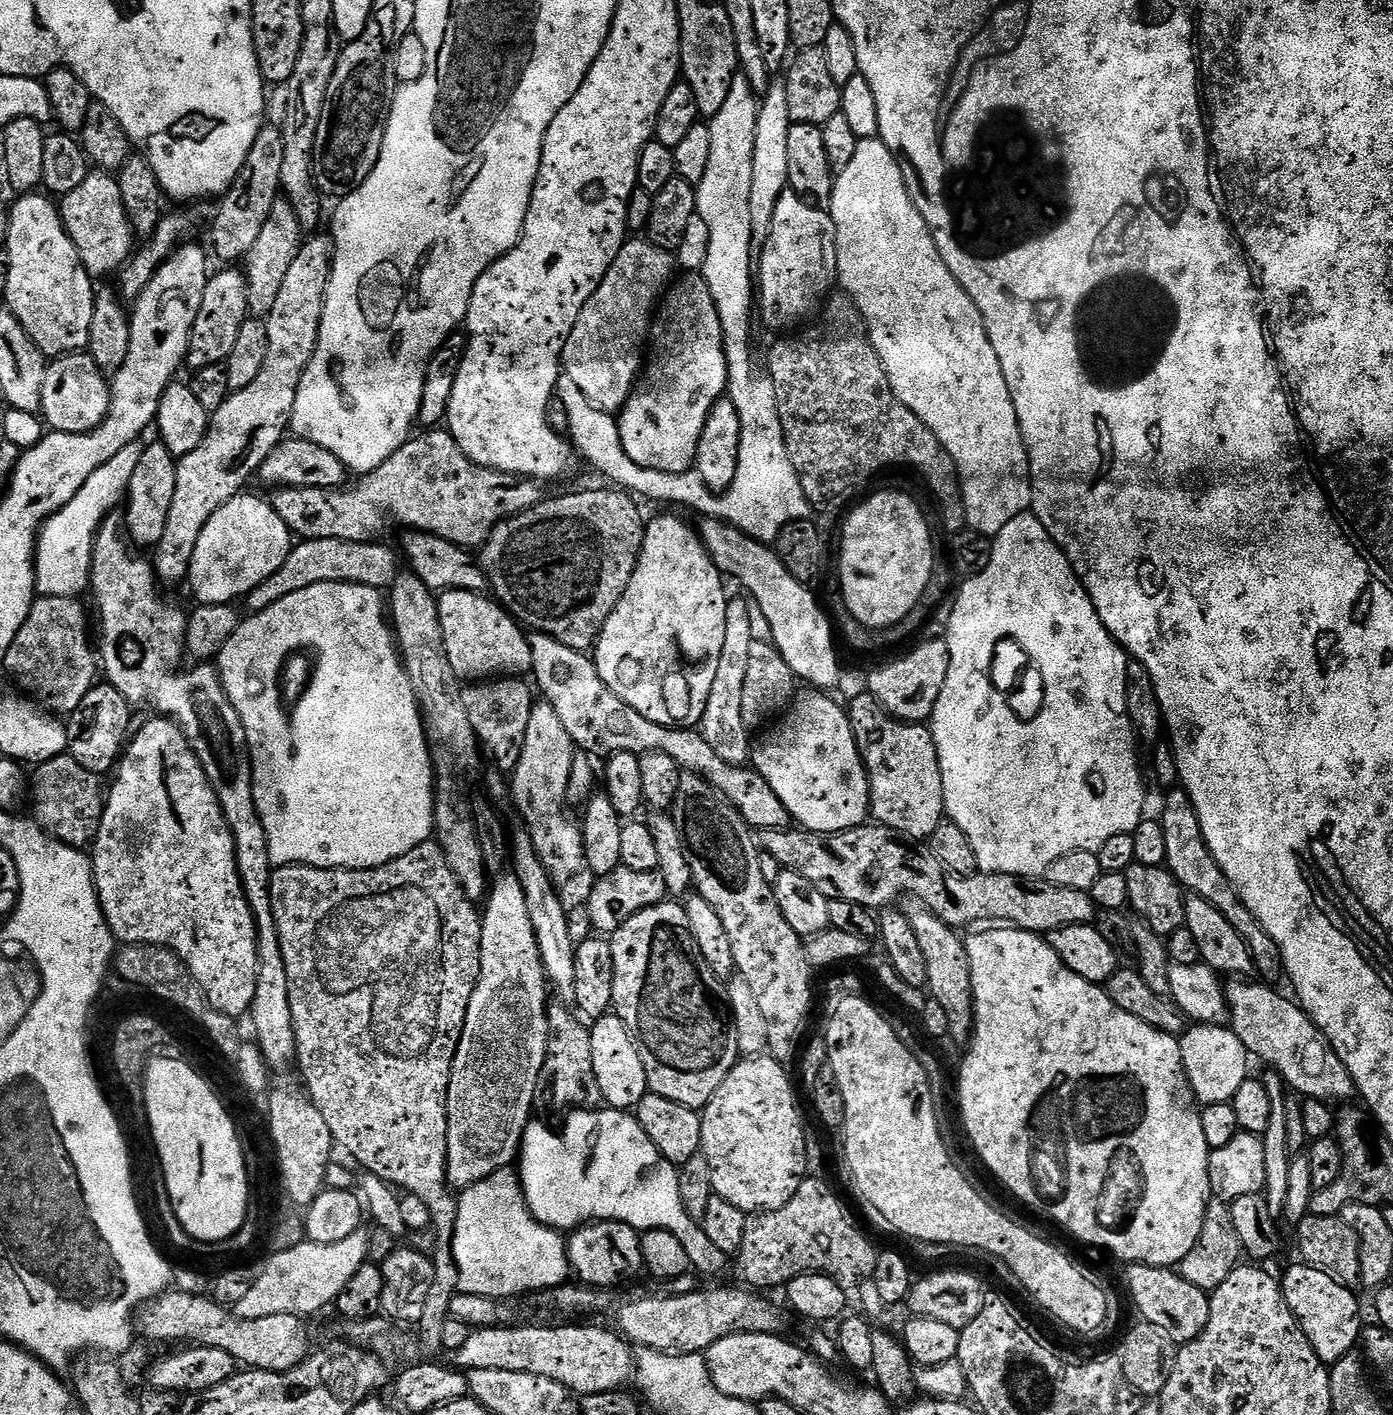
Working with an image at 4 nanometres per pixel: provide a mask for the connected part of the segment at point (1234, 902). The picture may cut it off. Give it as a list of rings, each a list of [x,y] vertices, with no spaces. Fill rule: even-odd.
[[[1180,786],[1173,787],[1165,796],[1168,797],[1164,800],[1164,813],[1159,813],[1158,819],[1162,830],[1166,833],[1164,864],[1168,871],[1189,893],[1206,898],[1206,902],[1210,902],[1210,906],[1214,906],[1214,910],[1218,910],[1218,914],[1222,914],[1222,918],[1230,922],[1230,926],[1234,926],[1238,934],[1242,934],[1242,942],[1246,942],[1246,950],[1250,950],[1255,975],[1260,975],[1257,977],[1261,981],[1276,982],[1272,980],[1278,979],[1279,976],[1281,979],[1285,971],[1278,946],[1274,938],[1270,938],[1270,934],[1262,930],[1258,918],[1254,918],[1254,914],[1246,910],[1246,906],[1240,901],[1240,896],[1226,878],[1226,874],[1222,874],[1218,862],[1214,862],[1202,838],[1202,826],[1198,822],[1198,814],[1194,810],[1191,798]]]

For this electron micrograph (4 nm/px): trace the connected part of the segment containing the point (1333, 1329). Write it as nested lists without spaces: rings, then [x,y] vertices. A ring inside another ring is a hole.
[[[1296,1262],[1296,1265],[1285,1276],[1282,1276],[1282,1287],[1286,1302],[1298,1322],[1302,1334],[1306,1334],[1310,1346],[1316,1351],[1322,1363],[1329,1366],[1337,1364],[1340,1359],[1349,1355],[1355,1349],[1352,1348],[1355,1344],[1357,1347],[1362,1336],[1362,1323],[1360,1324],[1360,1304],[1356,1301],[1357,1293],[1353,1289],[1342,1286],[1330,1274],[1312,1268],[1309,1264],[1303,1262]]]

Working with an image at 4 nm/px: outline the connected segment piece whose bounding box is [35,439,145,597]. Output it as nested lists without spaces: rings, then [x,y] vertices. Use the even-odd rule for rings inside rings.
[[[138,439],[130,442],[130,446],[124,447],[123,450],[118,450],[118,454],[114,458],[110,458],[110,462],[106,462],[98,470],[94,470],[94,474],[90,474],[90,478],[86,478],[82,490],[78,490],[78,494],[74,494],[74,498],[69,504],[62,506],[60,512],[56,512],[49,520],[44,521],[38,533],[35,558],[36,591],[40,596],[79,597],[80,591],[83,588],[85,591],[89,587],[92,574],[92,547],[96,541],[96,533],[100,531],[105,516],[115,509],[112,507],[119,500],[121,503],[127,497],[130,478],[134,475],[134,469],[138,466],[138,458],[142,458],[144,445],[145,441]]]

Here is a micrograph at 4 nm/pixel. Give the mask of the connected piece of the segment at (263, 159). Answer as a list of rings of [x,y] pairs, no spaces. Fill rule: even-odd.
[[[265,126],[261,128],[258,138],[254,138],[254,146],[250,146],[250,154],[246,154],[246,162],[242,166],[242,170],[238,174],[238,178],[232,183],[232,187],[224,193],[222,199],[219,201],[220,209],[216,212],[216,217],[212,220],[212,248],[211,251],[214,253],[216,251],[216,256],[220,260],[240,260],[243,261],[247,257],[249,250],[254,246],[254,241],[258,239],[258,234],[262,234],[262,230],[266,226],[266,218],[270,218],[270,209],[274,207],[274,202],[281,195],[282,189],[280,186],[280,178],[282,176],[282,134],[280,133],[280,128],[276,126]]]

